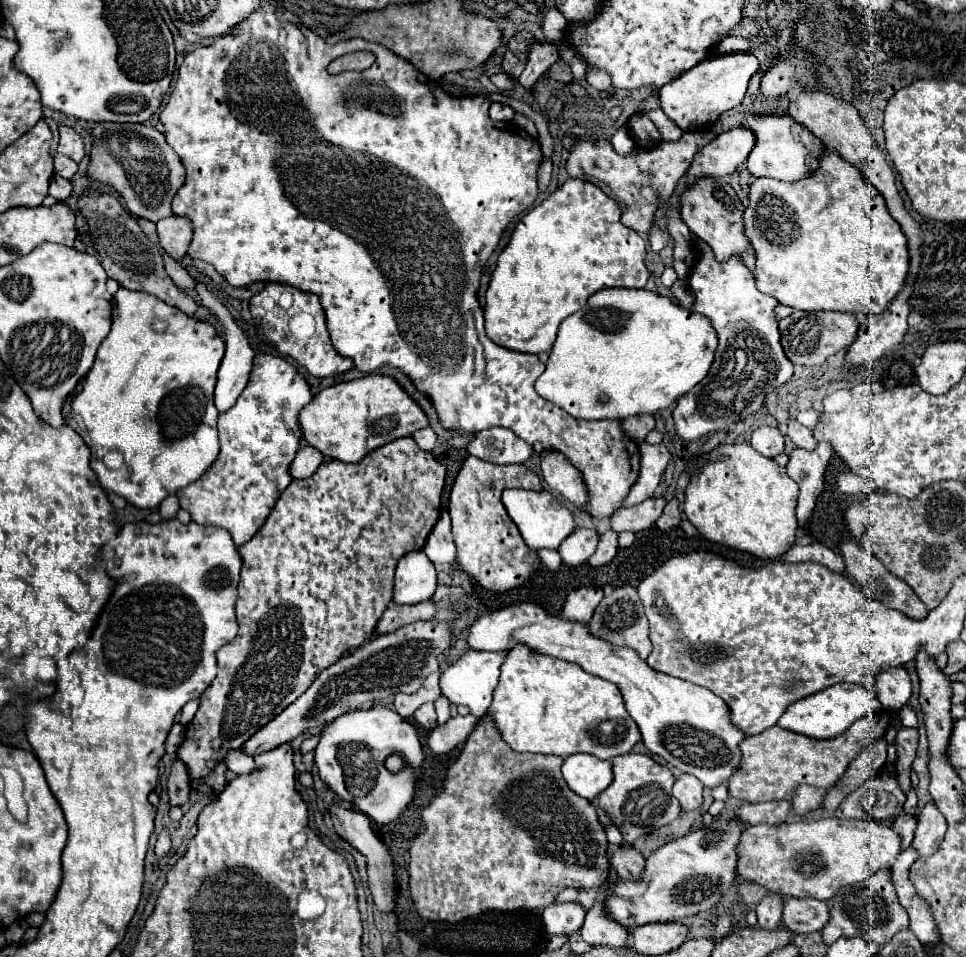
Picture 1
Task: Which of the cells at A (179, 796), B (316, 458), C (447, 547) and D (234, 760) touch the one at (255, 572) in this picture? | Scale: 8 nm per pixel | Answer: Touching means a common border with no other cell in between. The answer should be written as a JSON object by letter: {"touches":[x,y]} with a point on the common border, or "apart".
{"A":{"touches":[186,766]},"B":{"touches":[311,474]},"C":{"touches":[432,530]},"D":{"touches":[230,749]}}

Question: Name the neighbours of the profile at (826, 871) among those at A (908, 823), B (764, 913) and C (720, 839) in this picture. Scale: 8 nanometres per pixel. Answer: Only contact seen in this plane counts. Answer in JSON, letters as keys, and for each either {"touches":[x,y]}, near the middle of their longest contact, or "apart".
{"A":{"touches":[897,833]},"B":{"touches":[776,892]},"C":{"touches":[738,853]}}

